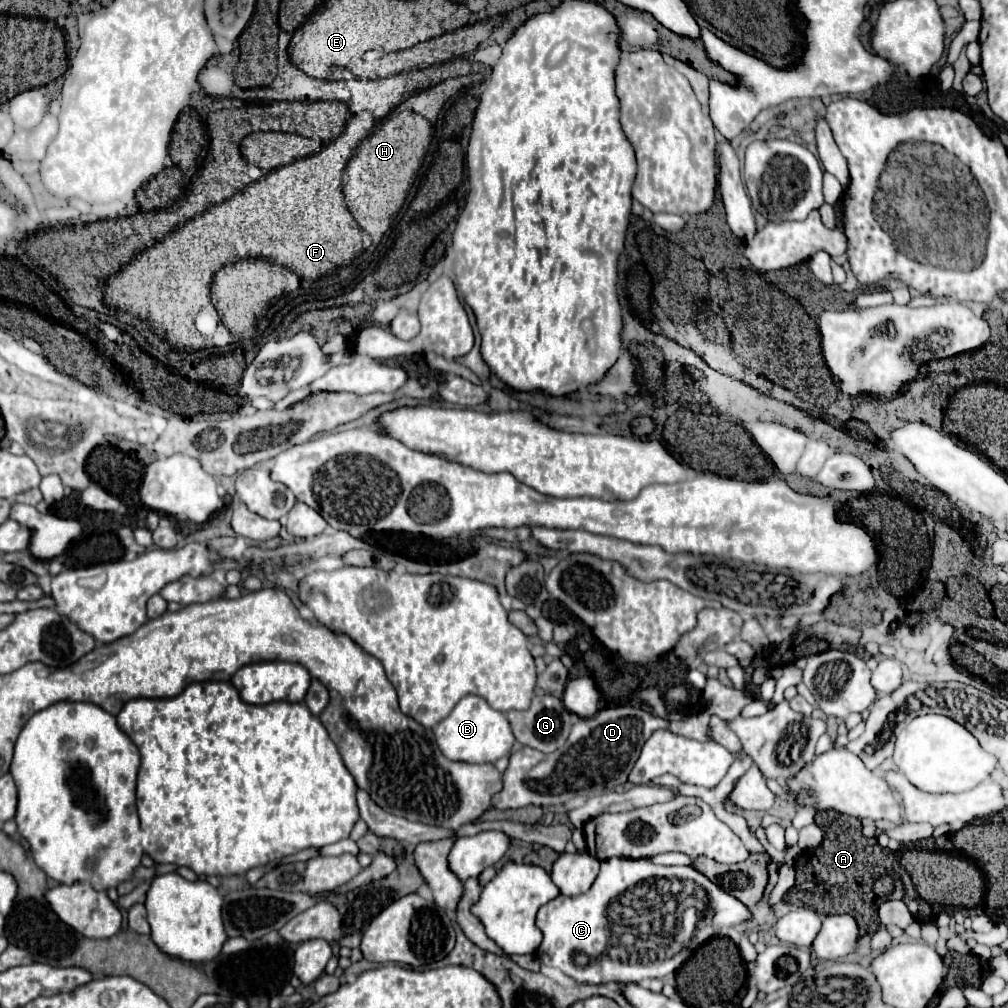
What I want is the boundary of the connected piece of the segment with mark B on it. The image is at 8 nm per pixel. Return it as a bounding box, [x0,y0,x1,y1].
[433,695,515,763]

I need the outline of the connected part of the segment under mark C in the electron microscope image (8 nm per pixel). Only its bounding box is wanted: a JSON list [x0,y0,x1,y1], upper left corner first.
[537,857,749,985]

